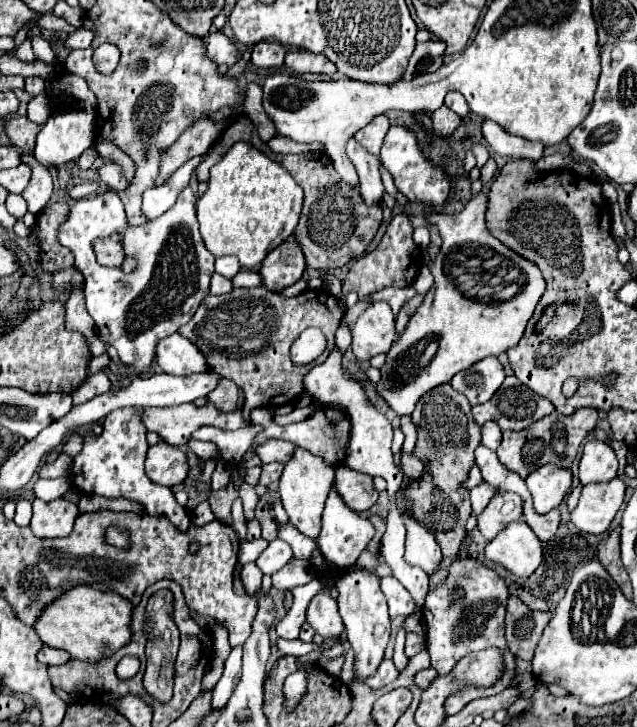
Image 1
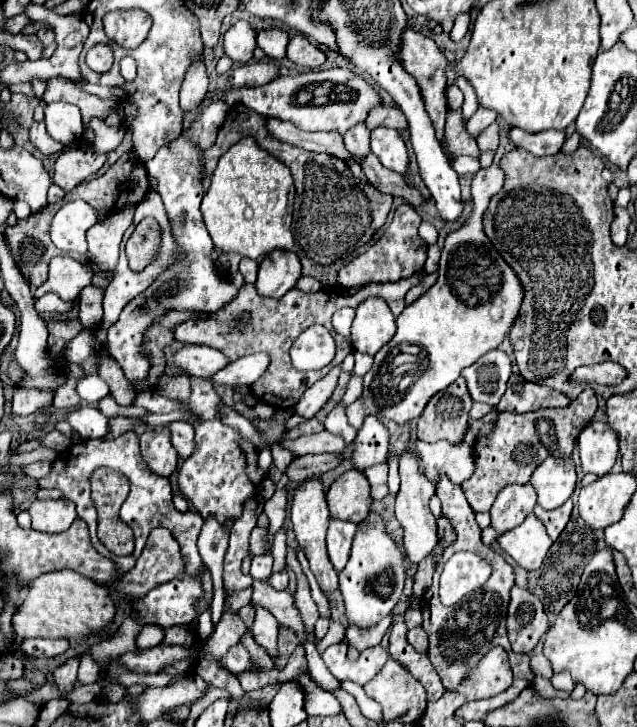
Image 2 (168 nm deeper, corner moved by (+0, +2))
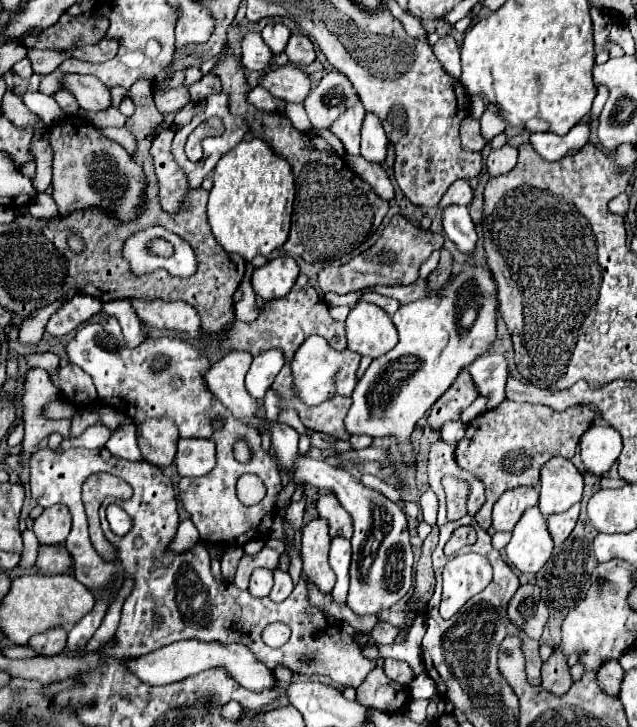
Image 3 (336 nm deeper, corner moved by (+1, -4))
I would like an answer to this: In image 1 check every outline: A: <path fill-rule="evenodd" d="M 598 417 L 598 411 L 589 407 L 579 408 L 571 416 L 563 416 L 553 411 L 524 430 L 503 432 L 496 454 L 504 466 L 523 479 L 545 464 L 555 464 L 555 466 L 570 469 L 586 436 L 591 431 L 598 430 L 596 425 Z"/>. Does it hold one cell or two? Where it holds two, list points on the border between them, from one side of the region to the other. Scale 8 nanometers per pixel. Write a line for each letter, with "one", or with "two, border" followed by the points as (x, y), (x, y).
A: one

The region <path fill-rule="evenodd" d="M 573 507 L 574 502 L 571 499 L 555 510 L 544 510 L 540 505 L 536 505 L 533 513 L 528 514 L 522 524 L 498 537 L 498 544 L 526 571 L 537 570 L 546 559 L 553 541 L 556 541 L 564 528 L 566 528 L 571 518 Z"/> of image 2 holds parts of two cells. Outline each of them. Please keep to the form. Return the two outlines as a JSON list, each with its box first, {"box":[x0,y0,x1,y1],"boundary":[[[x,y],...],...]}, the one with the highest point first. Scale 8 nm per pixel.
[{"box":[533,499,574,541],"boundary":[[[569,499],[563,506],[555,510],[544,510],[540,505],[534,507],[533,513],[542,521],[548,536],[552,541],[556,541],[571,518],[572,509],[574,507],[573,500]]]},{"box":[497,513,553,571],"boundary":[[[534,513],[528,514],[522,524],[500,535],[497,541],[502,550],[526,571],[540,568],[553,543]]]}]

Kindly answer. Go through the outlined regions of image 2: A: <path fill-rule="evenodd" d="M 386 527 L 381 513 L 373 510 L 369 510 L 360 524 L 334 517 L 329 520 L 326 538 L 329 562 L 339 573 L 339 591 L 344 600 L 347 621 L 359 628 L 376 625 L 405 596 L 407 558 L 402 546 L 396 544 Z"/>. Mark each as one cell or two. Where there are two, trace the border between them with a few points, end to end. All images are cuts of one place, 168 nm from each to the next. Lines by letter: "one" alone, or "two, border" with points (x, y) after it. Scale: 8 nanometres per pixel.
A: two, border (357, 524), (347, 562), (338, 572)

